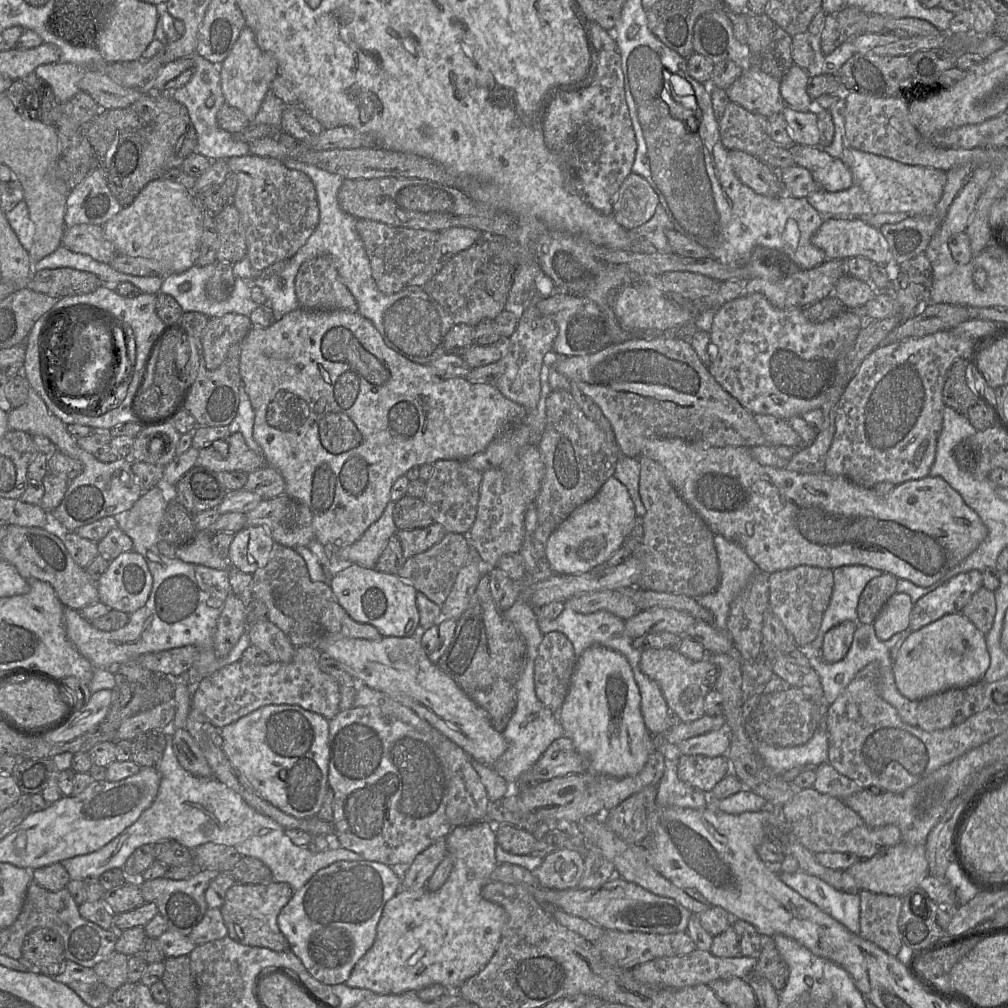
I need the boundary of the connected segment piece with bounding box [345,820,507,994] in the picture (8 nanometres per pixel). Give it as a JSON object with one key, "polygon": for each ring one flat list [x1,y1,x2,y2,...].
{"polygon":[[484,820,469,825,456,826,450,830,449,834,445,838,447,851,454,859,454,867,449,878,437,891,430,891,427,888,419,890,406,890,400,888,400,890,385,904,381,918,377,925,374,944,354,966,350,977,345,982,349,987,368,989,376,994,401,994,404,992,416,992,433,984,441,984,446,988,457,990,467,979,478,974,484,969,499,945,503,928,507,922,507,914,505,910,500,905,484,899,481,895,483,886,490,881,490,875,498,865,495,857,495,849,497,846,495,827,495,824,492,824,488,820]]}

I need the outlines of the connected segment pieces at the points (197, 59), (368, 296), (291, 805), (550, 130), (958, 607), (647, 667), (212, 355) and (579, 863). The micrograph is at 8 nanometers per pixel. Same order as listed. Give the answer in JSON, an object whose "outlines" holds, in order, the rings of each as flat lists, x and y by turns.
{"outlines":[[[194,53,192,58,195,63,193,76,185,85,174,90,170,95,187,108,188,115,196,131,194,152,207,157,211,161,249,155,248,142,234,137,231,133,221,129,217,123,217,113,225,104,225,98,221,90,219,64,214,64,197,53]],[[285,160,283,164,288,169,303,172,312,180,316,189,319,221,305,244,288,259,279,275,267,276,268,267,253,269,253,284,262,289,274,319,279,320,300,307,295,293,295,277,300,266,307,260,328,254,335,260,340,279,355,297,358,313,373,323,389,348,418,364,429,364,444,355,445,336,455,324,454,321,421,286,408,285,392,295,383,294,378,289,363,241,356,230,357,219,342,210,338,203,337,194,344,178,300,161]],[[265,705,219,729,221,749,232,766,266,801,295,818,316,816,328,792,329,720,298,705]],[[615,49,599,52,592,82,585,88,557,93,545,111,541,127,545,145,556,156,567,185,594,209,605,215,613,214,616,193,631,173,637,148,625,100,624,75,619,51]],[[971,570,954,576,913,604,909,628,916,631,947,614,961,613,971,596,981,587,981,571]],[[647,649,641,653,640,659,642,672,659,685,668,707,684,723,693,722,705,715,705,696,714,688,716,667,708,658,693,661,677,649]],[[228,313,209,318,202,339,207,369,210,371,217,369,227,356,229,349,233,345,240,345,252,327,249,317,241,314]],[[561,848,545,856,542,864,531,872,544,887,574,889,584,872,584,856,575,849]]]}

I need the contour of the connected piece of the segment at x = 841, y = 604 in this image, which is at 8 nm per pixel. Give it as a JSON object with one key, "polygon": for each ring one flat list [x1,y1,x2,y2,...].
{"polygon":[[845,565,832,570,834,586,830,603,824,612,817,637,807,647,802,648,807,654,821,654,824,635,830,628,844,621,861,624,857,614,861,592,872,578,883,573,865,565]]}

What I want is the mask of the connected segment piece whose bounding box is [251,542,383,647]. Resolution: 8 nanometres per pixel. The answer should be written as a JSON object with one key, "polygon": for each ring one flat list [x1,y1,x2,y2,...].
{"polygon":[[276,542,267,565,252,574,251,599,258,599,265,603,268,608,268,620,280,628,295,647,314,645,324,634,370,641,378,641,383,637,376,627,353,620,339,604,328,583,311,580,305,560,295,549]]}

